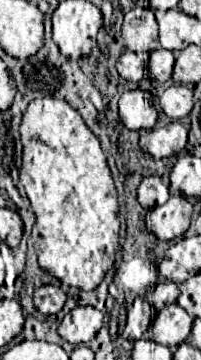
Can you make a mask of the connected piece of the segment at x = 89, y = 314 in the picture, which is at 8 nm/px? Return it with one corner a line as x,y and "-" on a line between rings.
77,306
59,324
59,336
69,344
85,344
103,326
103,314
93,306

